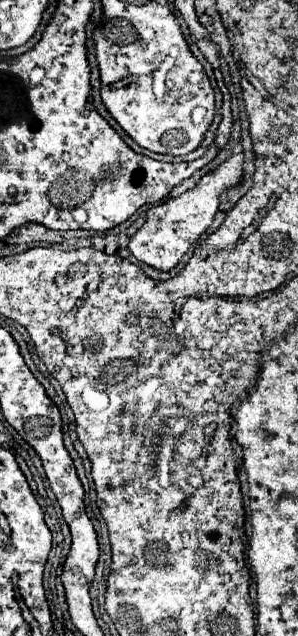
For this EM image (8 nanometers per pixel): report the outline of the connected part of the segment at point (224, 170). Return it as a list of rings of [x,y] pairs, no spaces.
[[[242,153],[232,155],[214,173],[204,175],[194,189],[182,193],[180,197],[168,199],[156,207],[152,207],[148,211],[146,223],[134,233],[134,237],[128,243],[130,253],[140,263],[146,263],[158,271],[174,269],[180,263],[182,255],[188,251],[188,247],[210,227],[210,223],[218,211],[220,193],[242,181],[242,161],[244,161]]]

